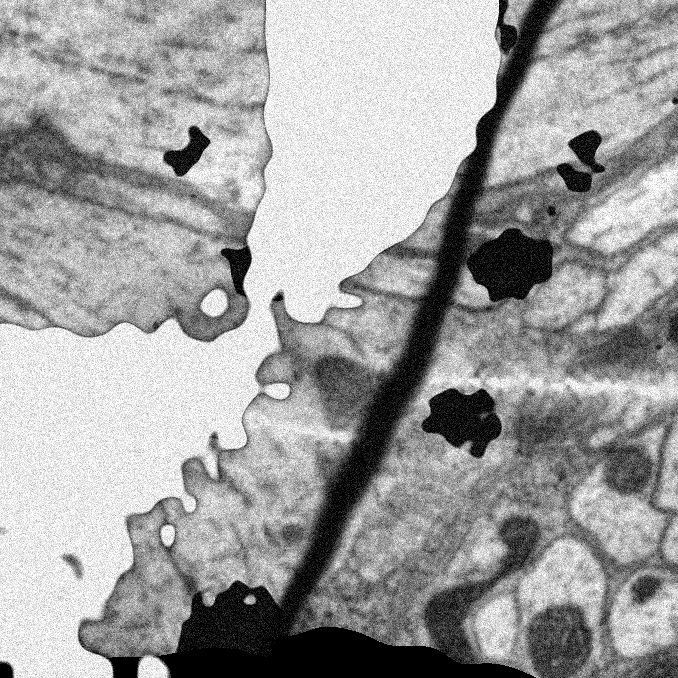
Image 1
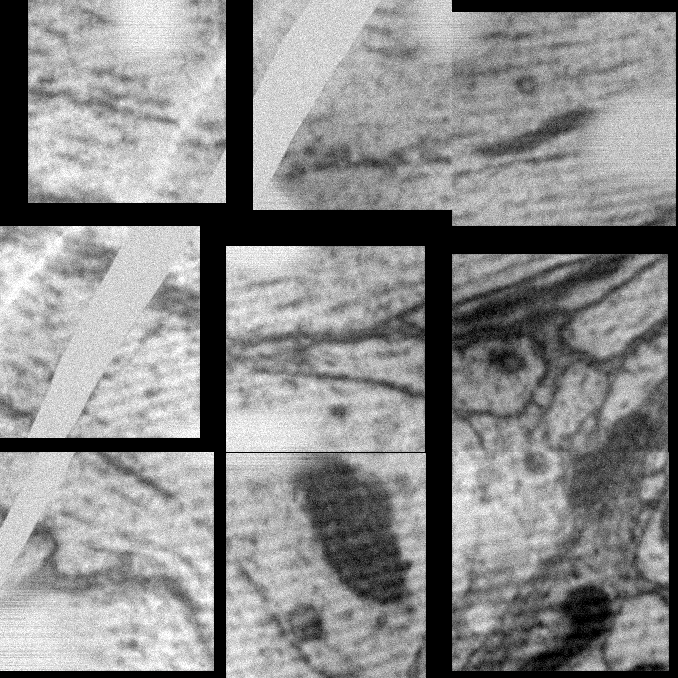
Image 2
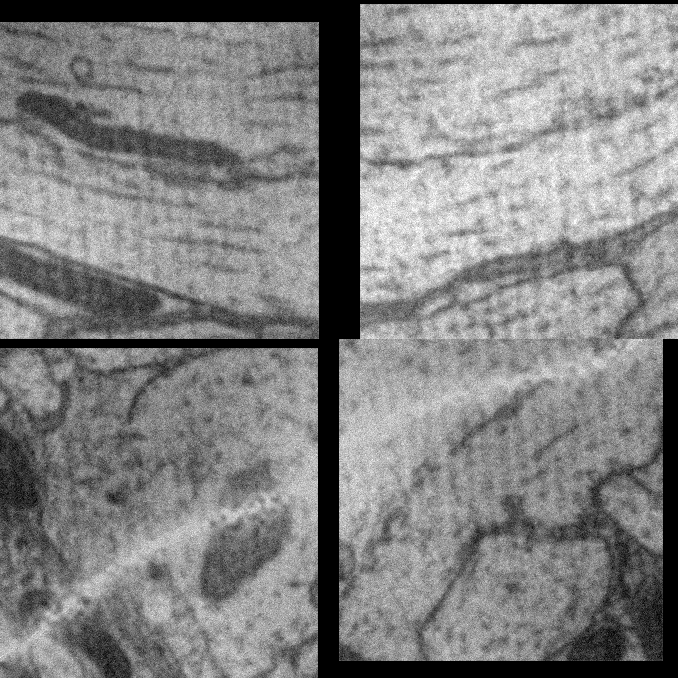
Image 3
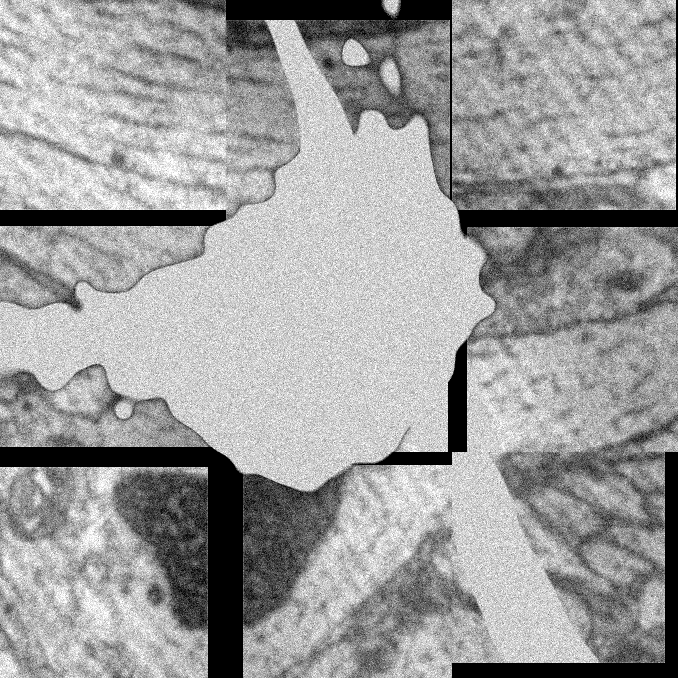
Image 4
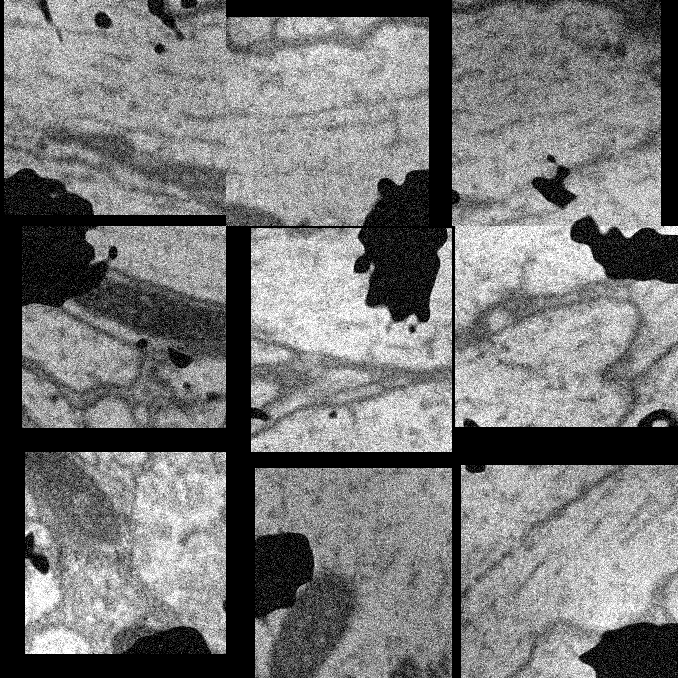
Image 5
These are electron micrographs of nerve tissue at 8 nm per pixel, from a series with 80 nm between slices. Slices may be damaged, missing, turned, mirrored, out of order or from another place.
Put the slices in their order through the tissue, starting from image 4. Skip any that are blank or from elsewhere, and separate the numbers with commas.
4, 1, 2, 3, 5

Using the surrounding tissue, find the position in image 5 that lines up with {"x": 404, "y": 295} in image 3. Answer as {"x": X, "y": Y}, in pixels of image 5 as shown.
{"x": 444, "y": 356}

